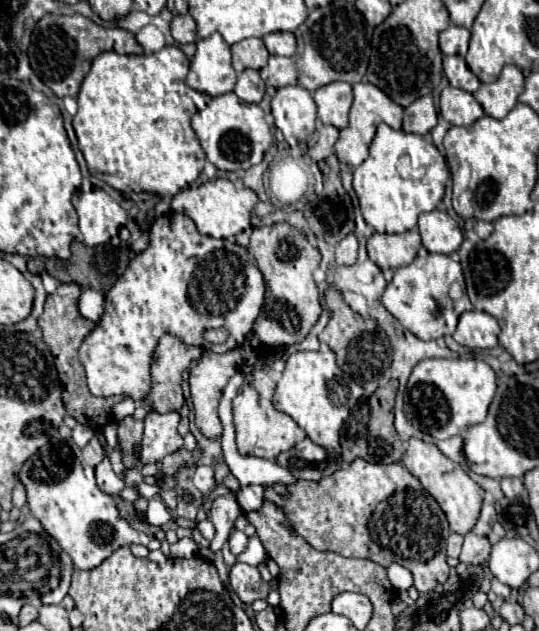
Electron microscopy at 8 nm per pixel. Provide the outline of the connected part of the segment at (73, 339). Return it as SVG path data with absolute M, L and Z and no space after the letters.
M61 284L53 294L47 296L45 310L39 316L39 326L43 330L43 340L51 348L51 354L55 358L55 368L63 386L63 404L69 416L73 416L79 424L85 428L97 430L103 428L107 422L111 422L111 402L105 398L97 398L87 390L87 376L83 374L83 364L79 362L79 346L83 344L83 338L95 328L93 322L85 320L77 310L77 298L81 294L79 284Z

